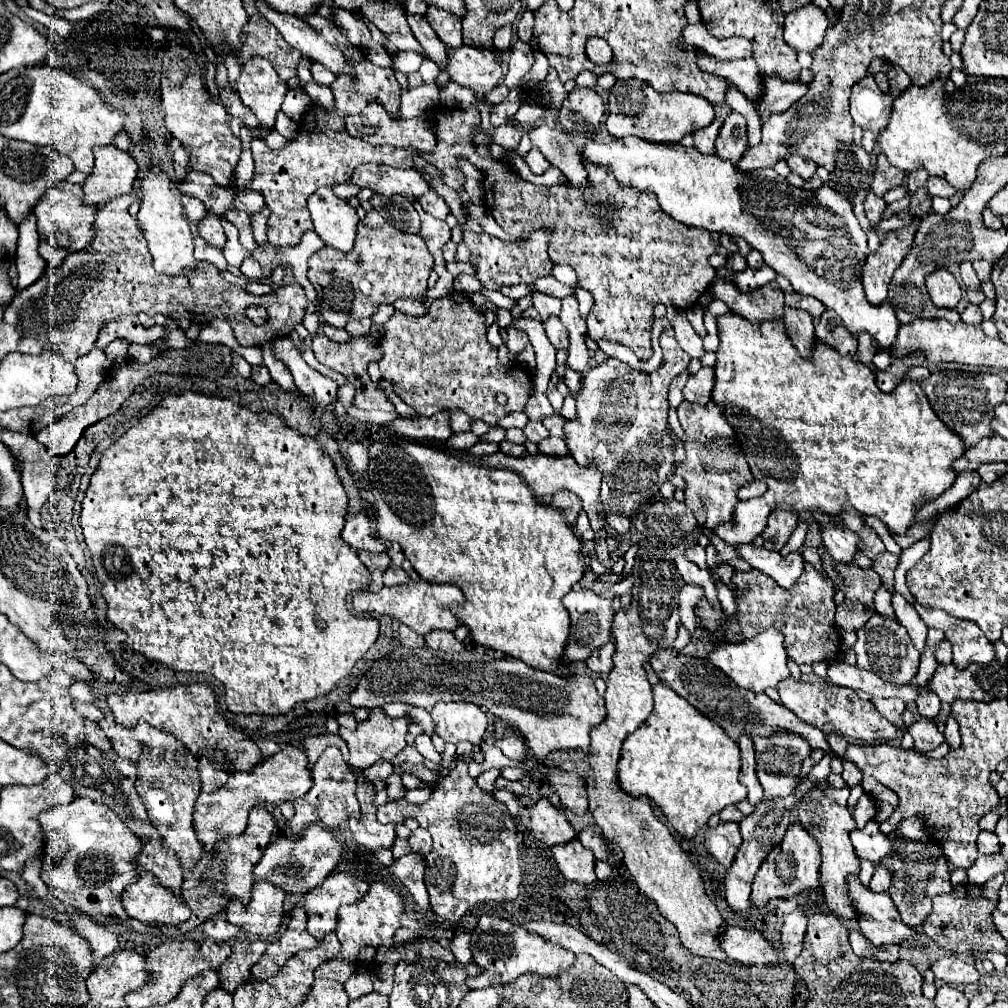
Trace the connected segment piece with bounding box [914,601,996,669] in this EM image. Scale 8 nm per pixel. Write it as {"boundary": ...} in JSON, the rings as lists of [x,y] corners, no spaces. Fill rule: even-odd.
{"boundary":[[[914,601],[914,609],[928,627],[946,631],[946,639],[952,643],[952,663],[956,669],[966,669],[972,663],[990,663],[996,653],[986,635],[972,621],[956,619],[940,609],[926,609]]]}

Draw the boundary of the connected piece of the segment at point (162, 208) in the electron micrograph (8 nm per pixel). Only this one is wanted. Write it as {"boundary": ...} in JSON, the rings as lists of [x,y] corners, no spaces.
{"boundary":[[[156,175],[142,179],[140,191],[142,191],[142,203],[138,211],[138,221],[144,227],[144,237],[148,239],[150,255],[154,259],[154,269],[164,275],[186,275],[188,271],[194,271],[198,261],[194,259],[192,233],[184,215],[182,195],[178,187],[172,181],[168,181],[166,175]]]}

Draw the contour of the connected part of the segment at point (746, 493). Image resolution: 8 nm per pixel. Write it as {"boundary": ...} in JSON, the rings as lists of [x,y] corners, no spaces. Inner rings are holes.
{"boundary":[[[752,481],[750,485],[746,485],[742,491],[738,491],[738,499],[750,499],[750,497],[760,497],[764,495],[766,485],[760,481]]]}

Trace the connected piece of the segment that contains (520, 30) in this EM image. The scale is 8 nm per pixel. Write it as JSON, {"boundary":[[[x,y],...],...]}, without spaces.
{"boundary":[[[524,11],[522,19],[520,19],[518,27],[516,27],[518,37],[520,37],[522,41],[530,41],[530,37],[532,37],[532,27],[534,27],[534,15],[532,15],[532,11]]]}

